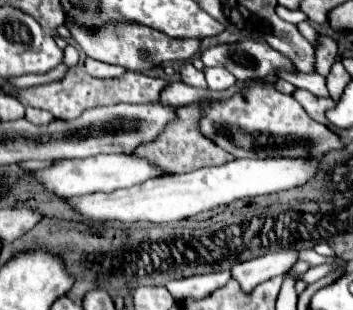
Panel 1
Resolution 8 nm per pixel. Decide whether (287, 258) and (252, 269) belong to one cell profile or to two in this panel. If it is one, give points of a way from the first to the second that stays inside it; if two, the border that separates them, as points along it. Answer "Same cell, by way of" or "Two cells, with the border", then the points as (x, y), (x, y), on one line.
Same cell, by way of (269, 263)

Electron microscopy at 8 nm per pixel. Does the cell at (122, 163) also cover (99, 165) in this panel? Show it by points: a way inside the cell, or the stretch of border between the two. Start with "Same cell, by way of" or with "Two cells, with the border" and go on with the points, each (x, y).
Same cell, by way of (110, 165)

